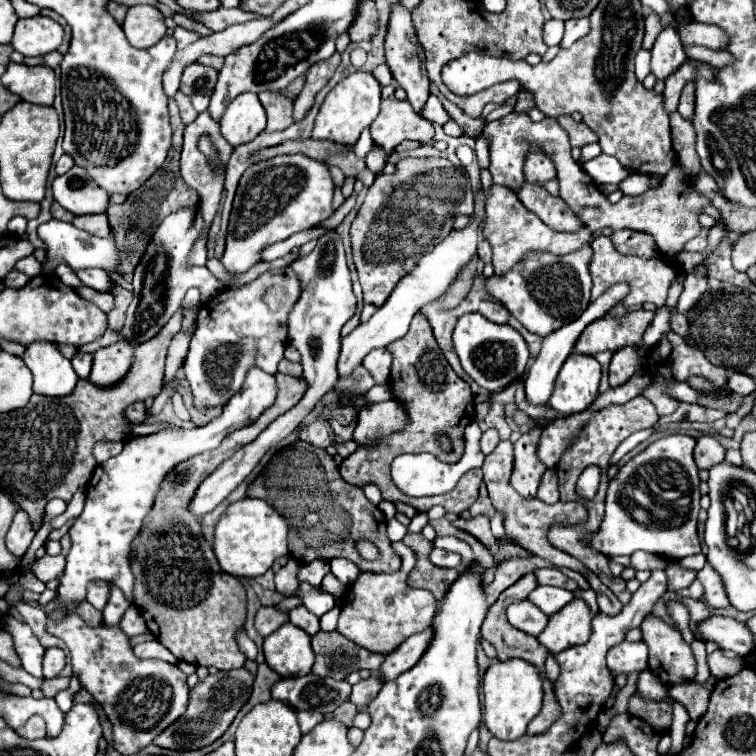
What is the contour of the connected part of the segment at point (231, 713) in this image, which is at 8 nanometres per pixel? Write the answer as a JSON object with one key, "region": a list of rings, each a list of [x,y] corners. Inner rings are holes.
{"region":[[[244,667],[208,675],[206,679],[198,681],[194,689],[190,689],[190,703],[186,713],[180,719],[176,719],[176,723],[172,723],[168,731],[162,731],[152,743],[162,749],[174,749],[174,751],[194,751],[214,743],[218,737],[224,735],[224,731],[230,727],[240,707],[248,701],[252,693],[252,683],[254,677]]]}

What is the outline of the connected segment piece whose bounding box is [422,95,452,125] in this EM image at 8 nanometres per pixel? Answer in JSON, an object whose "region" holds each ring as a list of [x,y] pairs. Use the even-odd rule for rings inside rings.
{"region":[[[430,95],[428,103],[426,103],[426,107],[424,107],[424,115],[422,115],[422,117],[428,119],[428,121],[432,121],[432,123],[438,123],[438,125],[446,125],[448,121],[452,121],[452,117],[450,117],[450,115],[446,113],[446,109],[442,107],[440,99],[434,97],[434,95]]]}

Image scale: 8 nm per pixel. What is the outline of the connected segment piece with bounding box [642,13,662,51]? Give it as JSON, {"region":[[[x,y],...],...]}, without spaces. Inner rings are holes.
{"region":[[[656,13],[648,15],[648,17],[646,17],[646,35],[644,35],[644,45],[642,45],[642,47],[650,51],[660,31],[662,31],[662,25],[660,25],[660,19],[658,19],[658,15],[656,15]]]}

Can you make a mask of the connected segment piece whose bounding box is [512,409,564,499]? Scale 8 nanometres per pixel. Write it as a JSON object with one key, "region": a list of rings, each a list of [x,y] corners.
{"region":[[[548,409],[544,419],[536,423],[534,429],[530,429],[528,433],[524,433],[516,443],[514,443],[514,473],[512,473],[512,487],[522,495],[532,499],[538,491],[538,485],[542,481],[542,475],[546,471],[544,463],[538,459],[536,449],[538,449],[538,441],[542,435],[542,429],[560,419],[564,415]]]}

